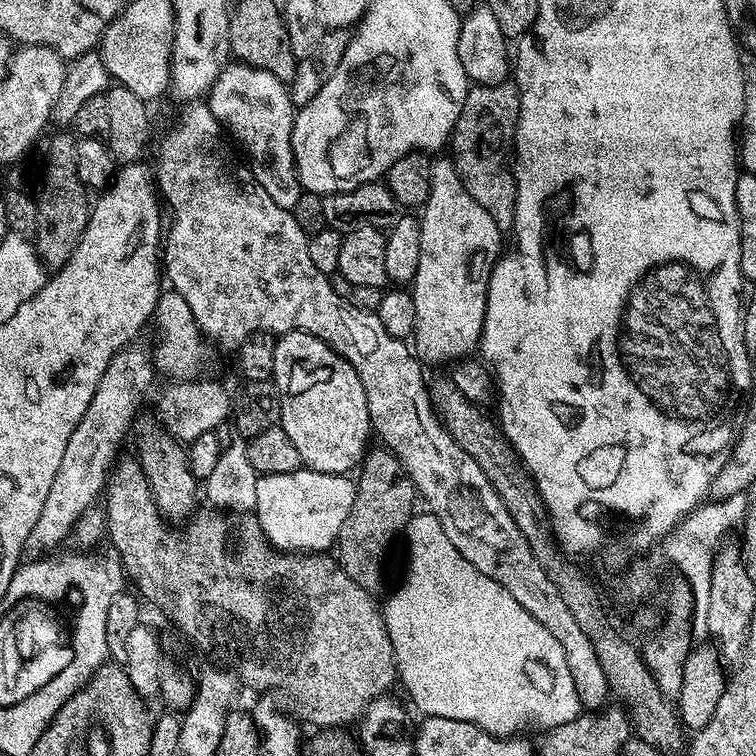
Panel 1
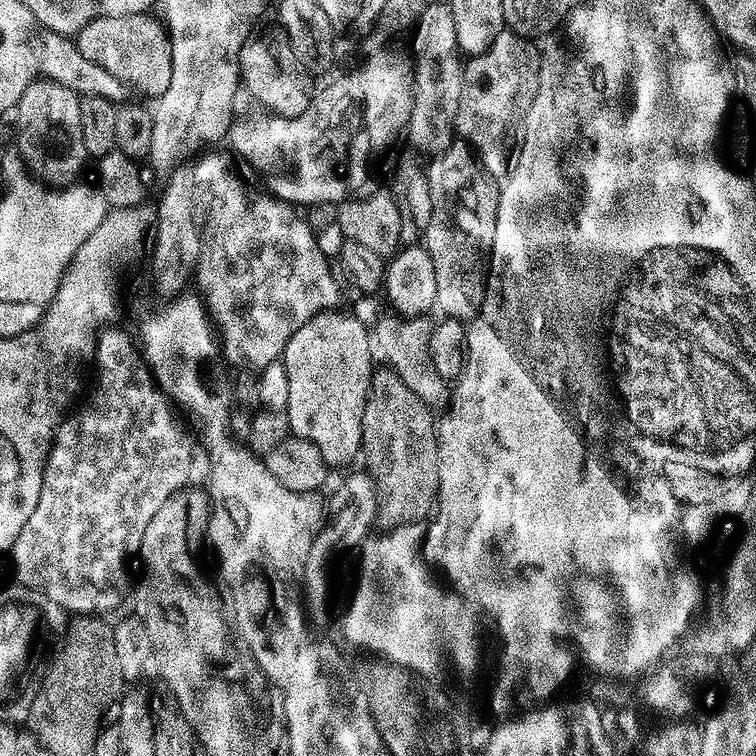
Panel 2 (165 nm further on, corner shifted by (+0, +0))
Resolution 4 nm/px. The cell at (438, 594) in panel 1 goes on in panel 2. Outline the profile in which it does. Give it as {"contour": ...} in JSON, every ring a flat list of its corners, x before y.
{"contour":[[420,520,408,522,399,527,393,528,387,531,387,534,377,535,377,540,369,539,367,543,363,545,362,550,365,552,365,556,360,560,360,581,356,584,356,593,352,596,352,605,344,612,344,636,354,644,358,644,360,647,368,647,372,650,378,650,379,654,385,661,391,661,394,664,400,665,403,669,410,671,416,671,418,675,422,675,423,672,432,672,432,668,436,668,436,640,432,640,432,620,428,620,428,604,424,604,424,600,428,600,428,596,432,596,432,584,428,584,428,576,424,576,424,569,427,567,425,557,419,556,422,549,425,547,427,525]]}

